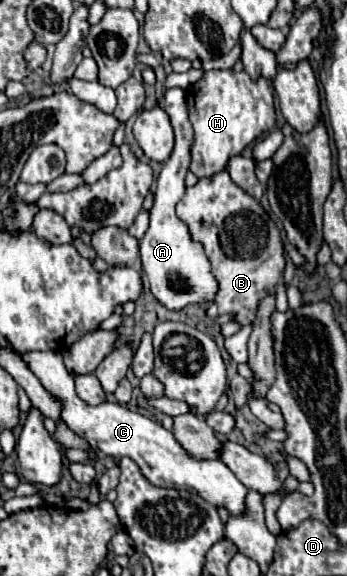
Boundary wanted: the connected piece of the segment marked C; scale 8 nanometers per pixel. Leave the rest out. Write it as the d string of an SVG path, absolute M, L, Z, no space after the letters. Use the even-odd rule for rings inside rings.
M44 350L44 352L18 352L26 364L30 364L30 370L38 376L46 392L54 400L62 404L60 410L60 420L78 436L82 436L94 450L100 450L108 456L114 458L124 458L130 456L142 470L142 474L154 484L162 488L176 488L176 490L188 490L196 492L202 496L206 502L214 506L226 506L230 514L240 514L244 512L244 496L248 488L222 464L220 460L194 460L190 458L182 446L176 442L174 434L156 424L154 420L128 410L126 406L120 404L110 404L102 402L98 406L90 406L84 400L78 398L74 392L74 380L72 374L66 370L62 354L54 350Z

